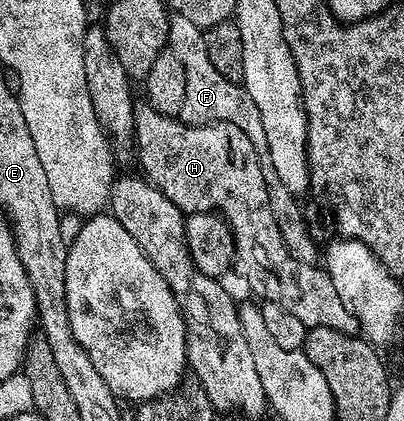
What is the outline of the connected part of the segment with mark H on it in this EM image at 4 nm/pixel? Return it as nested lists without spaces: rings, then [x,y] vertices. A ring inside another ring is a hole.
[[[142,104],[134,111],[133,145],[138,145],[138,160],[142,164],[141,173],[149,181],[180,208],[183,214],[196,212],[217,212],[226,219],[234,237],[234,264],[246,286],[262,302],[280,304],[280,308],[288,308],[292,316],[300,319],[300,324],[307,328],[336,328],[336,332],[358,334],[360,327],[358,318],[344,304],[340,292],[336,292],[336,284],[330,275],[318,264],[300,264],[292,252],[288,252],[288,244],[284,244],[284,236],[280,236],[280,228],[276,224],[276,216],[272,212],[270,193],[266,187],[266,170],[258,163],[260,152],[252,148],[252,140],[236,124],[231,122],[207,122],[191,124],[182,121],[181,117],[156,112],[149,104]]]

